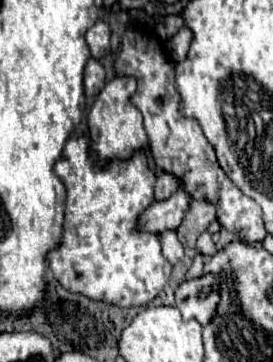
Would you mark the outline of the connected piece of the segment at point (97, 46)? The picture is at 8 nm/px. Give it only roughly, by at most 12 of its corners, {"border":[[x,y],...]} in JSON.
{"border":[[97,21],[87,33],[91,57],[109,51],[109,25]]}

